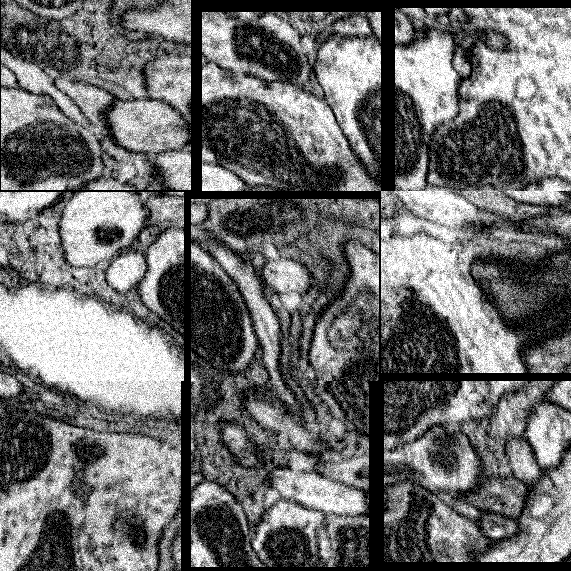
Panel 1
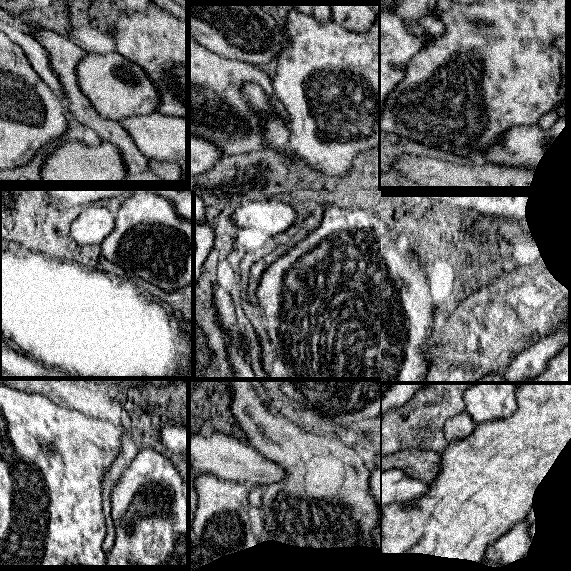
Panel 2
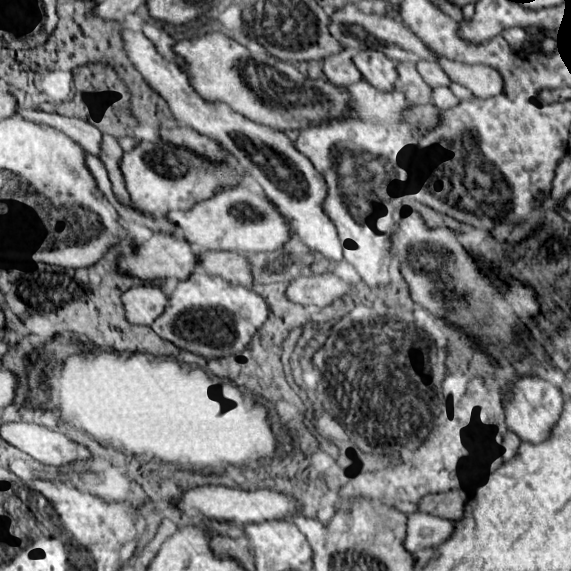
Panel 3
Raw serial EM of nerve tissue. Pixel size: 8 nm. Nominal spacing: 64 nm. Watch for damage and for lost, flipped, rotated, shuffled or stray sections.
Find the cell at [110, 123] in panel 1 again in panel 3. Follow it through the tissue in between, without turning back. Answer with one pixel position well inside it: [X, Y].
[160, 179]

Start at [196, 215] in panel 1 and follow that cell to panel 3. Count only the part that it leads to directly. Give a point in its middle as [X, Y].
[232, 267]

